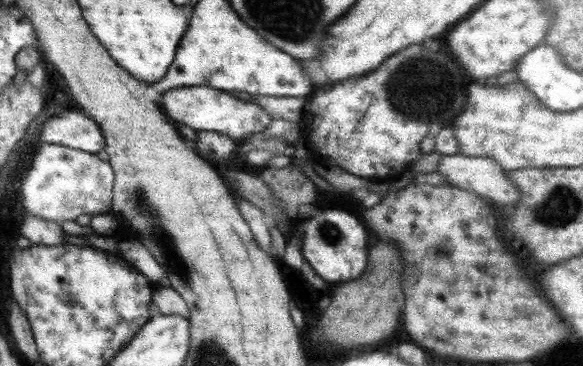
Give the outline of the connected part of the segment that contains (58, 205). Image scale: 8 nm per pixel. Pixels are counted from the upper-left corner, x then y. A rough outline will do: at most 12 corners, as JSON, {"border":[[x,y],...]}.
{"border":[[40,144],[24,214],[58,224],[110,213],[109,162]]}

